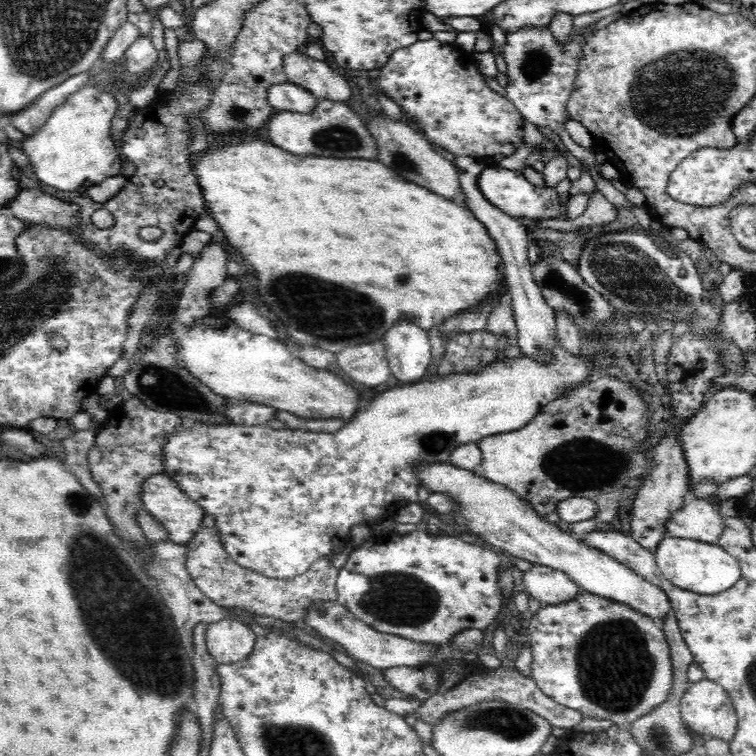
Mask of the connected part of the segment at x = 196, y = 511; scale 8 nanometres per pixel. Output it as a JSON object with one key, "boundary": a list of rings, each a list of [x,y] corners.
{"boundary":[[[163,472],[147,478],[142,484],[143,508],[167,530],[168,540],[176,544],[186,544],[199,530],[206,515],[201,506],[190,500],[178,485]]]}

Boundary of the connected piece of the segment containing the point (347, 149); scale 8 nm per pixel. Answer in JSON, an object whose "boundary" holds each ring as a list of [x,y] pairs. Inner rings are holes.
{"boundary":[[[318,99],[316,108],[309,113],[275,111],[269,118],[264,134],[275,146],[282,146],[287,152],[294,154],[378,160],[379,149],[374,136],[364,125],[362,118],[348,103],[342,101]]]}

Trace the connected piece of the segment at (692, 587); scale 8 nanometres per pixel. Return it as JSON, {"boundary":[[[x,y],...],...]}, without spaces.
{"boundary":[[[670,535],[655,550],[656,564],[662,574],[676,587],[702,595],[716,595],[732,588],[742,579],[740,563],[720,545]]]}

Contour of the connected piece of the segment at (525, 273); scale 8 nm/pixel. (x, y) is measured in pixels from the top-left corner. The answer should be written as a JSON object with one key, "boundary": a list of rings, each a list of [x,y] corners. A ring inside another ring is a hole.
{"boundary":[[[457,156],[452,161],[458,169],[460,191],[465,204],[474,213],[474,216],[486,225],[489,235],[495,240],[499,256],[503,260],[506,271],[506,292],[511,297],[512,312],[518,328],[517,352],[544,365],[553,360],[553,349],[556,347],[556,317],[554,309],[545,303],[540,287],[535,283],[532,274],[532,265],[528,262],[528,229],[520,223],[518,218],[507,215],[501,208],[494,206],[483,196],[477,185],[478,176],[487,168],[486,160],[472,156]]]}

